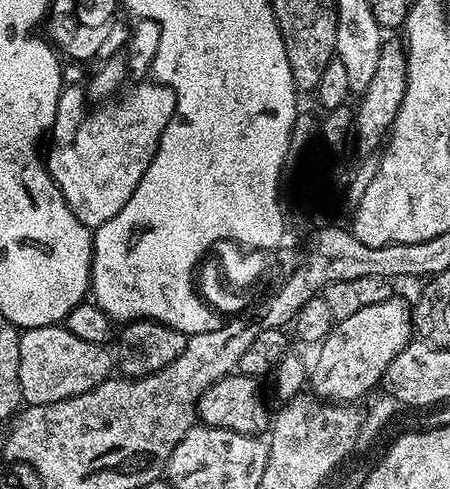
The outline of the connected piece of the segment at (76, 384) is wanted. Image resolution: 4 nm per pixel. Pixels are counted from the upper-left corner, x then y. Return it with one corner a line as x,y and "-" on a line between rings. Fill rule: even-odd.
62,324
22,330
19,334
19,382
27,405
48,405
93,391
113,373
113,357
97,342
86,342
71,334

